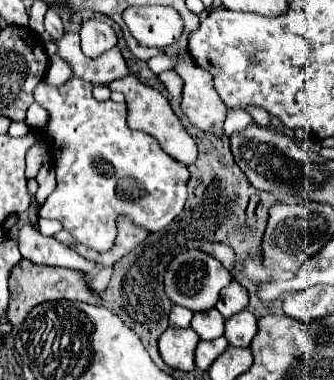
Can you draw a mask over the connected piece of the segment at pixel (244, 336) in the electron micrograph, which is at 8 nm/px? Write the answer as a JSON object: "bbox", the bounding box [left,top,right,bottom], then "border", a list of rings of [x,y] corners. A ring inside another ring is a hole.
{"bbox":[226,310,258,346],"border":[[[242,310],[240,314],[234,314],[226,320],[226,332],[230,346],[250,346],[252,338],[258,332],[258,320],[248,310]]]}

